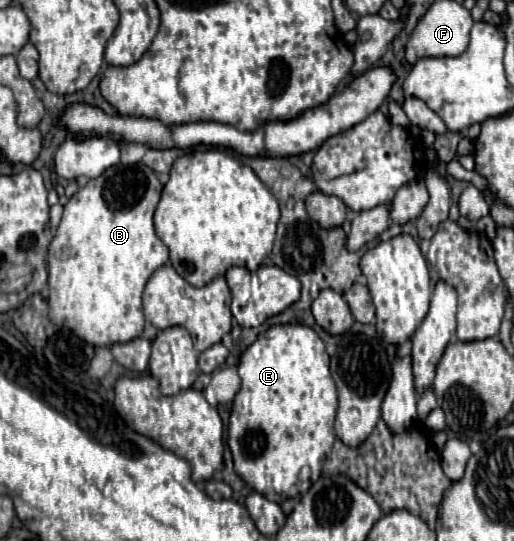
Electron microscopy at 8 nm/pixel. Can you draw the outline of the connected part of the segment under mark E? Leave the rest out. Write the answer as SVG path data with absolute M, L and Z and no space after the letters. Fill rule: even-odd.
M274 325L262 331L240 357L238 375L242 385L232 403L226 443L234 459L234 471L270 501L282 503L298 495L298 471L302 465L310 465L314 477L318 477L332 449L336 439L334 415L338 409L338 395L328 361L324 341L306 325Z

